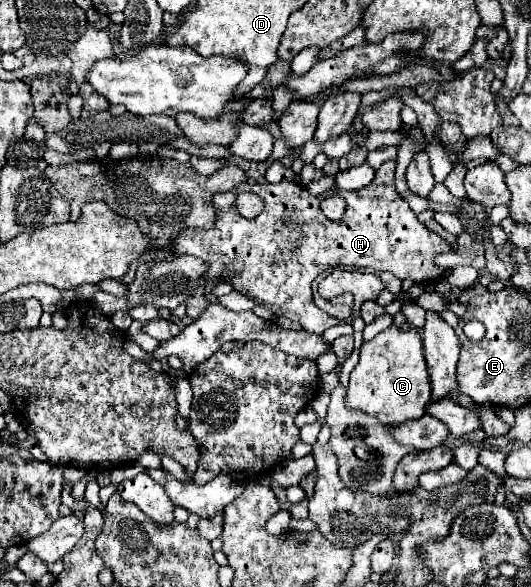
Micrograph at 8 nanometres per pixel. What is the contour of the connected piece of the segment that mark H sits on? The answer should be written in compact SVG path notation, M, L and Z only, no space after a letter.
M386 161L376 171L372 183L366 185L364 189L340 191L342 197L348 203L346 213L340 221L326 219L320 211L320 197L312 195L304 185L300 185L296 181L284 179L276 185L272 185L272 183L252 185L250 191L260 195L262 201L264 201L264 211L252 221L240 219L238 213L232 213L232 203L234 203L236 195L242 193L242 191L248 191L248 183L242 183L240 191L216 193L214 195L214 207L218 211L216 225L210 231L204 231L204 229L182 231L176 239L174 255L176 257L178 255L194 255L208 265L208 271L202 277L202 285L196 289L196 295L204 293L204 281L206 279L218 279L218 281L228 279L236 291L246 293L246 297L250 297L254 301L260 301L260 305L268 307L274 315L288 317L288 319L294 317L306 331L324 333L332 325L340 323L336 317L330 317L324 311L320 311L312 301L310 283L320 273L324 273L326 269L334 269L338 265L344 265L344 267L374 267L378 271L388 271L388 273L392 273L400 279L410 277L414 283L432 283L432 281L440 281L446 275L446 269L438 267L434 263L434 257L442 251L448 251L450 245L442 237L438 237L436 233L426 229L418 221L416 213L408 207L408 203L396 193L394 167L396 167L394 161Z

